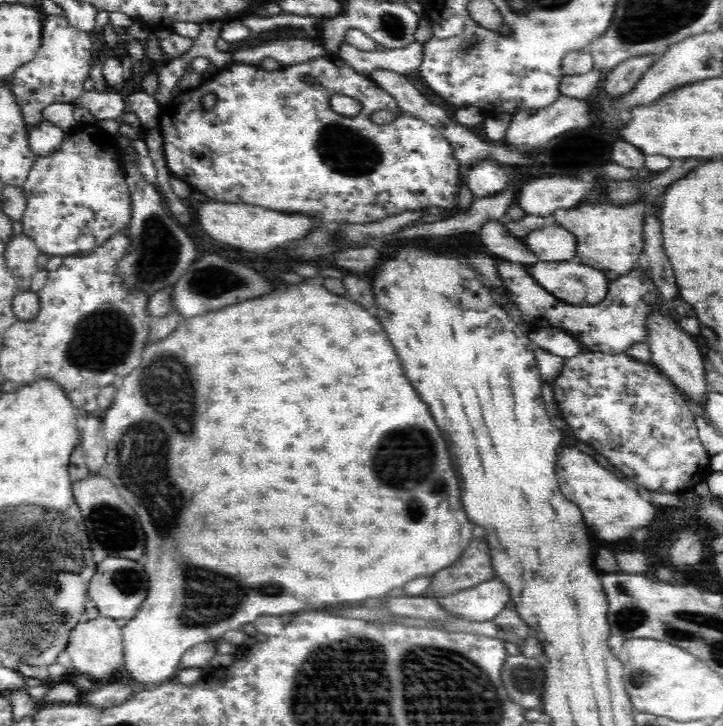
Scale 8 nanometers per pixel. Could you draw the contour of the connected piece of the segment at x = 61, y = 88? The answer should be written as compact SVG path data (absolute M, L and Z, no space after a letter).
M44 13L42 44L36 56L14 71L10 90L22 109L27 128L34 128L43 120L42 110L54 102L72 103L84 90L84 82L90 78L92 68L92 38L89 33L77 30L68 24L65 16Z

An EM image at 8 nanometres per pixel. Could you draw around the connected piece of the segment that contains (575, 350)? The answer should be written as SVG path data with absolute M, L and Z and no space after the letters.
M556 327L538 328L536 332L528 333L528 337L533 344L562 358L572 358L580 354L580 350L583 350L582 344L574 339L574 335L570 335L570 332L558 330Z

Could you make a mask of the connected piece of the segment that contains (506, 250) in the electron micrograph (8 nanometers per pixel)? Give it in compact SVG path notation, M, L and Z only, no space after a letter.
M502 219L500 220L487 220L480 229L479 232L481 243L483 247L485 248L488 253L492 252L494 254L494 258L496 256L500 256L500 259L514 262L516 264L522 264L524 266L536 264L538 261L538 258L536 258L536 255L525 246L524 242L522 241L522 238L518 238L516 236L513 236L506 225L504 225L504 222Z

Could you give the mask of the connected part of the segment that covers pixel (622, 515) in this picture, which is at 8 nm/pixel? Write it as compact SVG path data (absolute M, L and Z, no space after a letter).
M562 446L559 450L556 476L562 495L582 510L586 526L596 534L596 538L607 544L630 542L626 538L634 528L648 527L654 520L656 508L652 504L648 504L632 486L622 482L605 465L600 465L594 457L574 446Z

